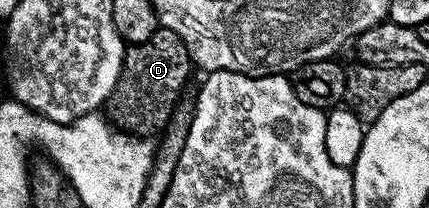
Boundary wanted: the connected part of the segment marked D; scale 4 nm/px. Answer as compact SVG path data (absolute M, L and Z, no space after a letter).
M160 28L148 42L138 42L129 45L124 52L124 63L121 64L121 72L117 78L111 98L106 103L106 114L111 125L115 129L135 136L159 135L172 121L172 113L176 110L176 103L182 97L180 91L188 80L188 72L194 68L194 64L186 44L174 32Z

